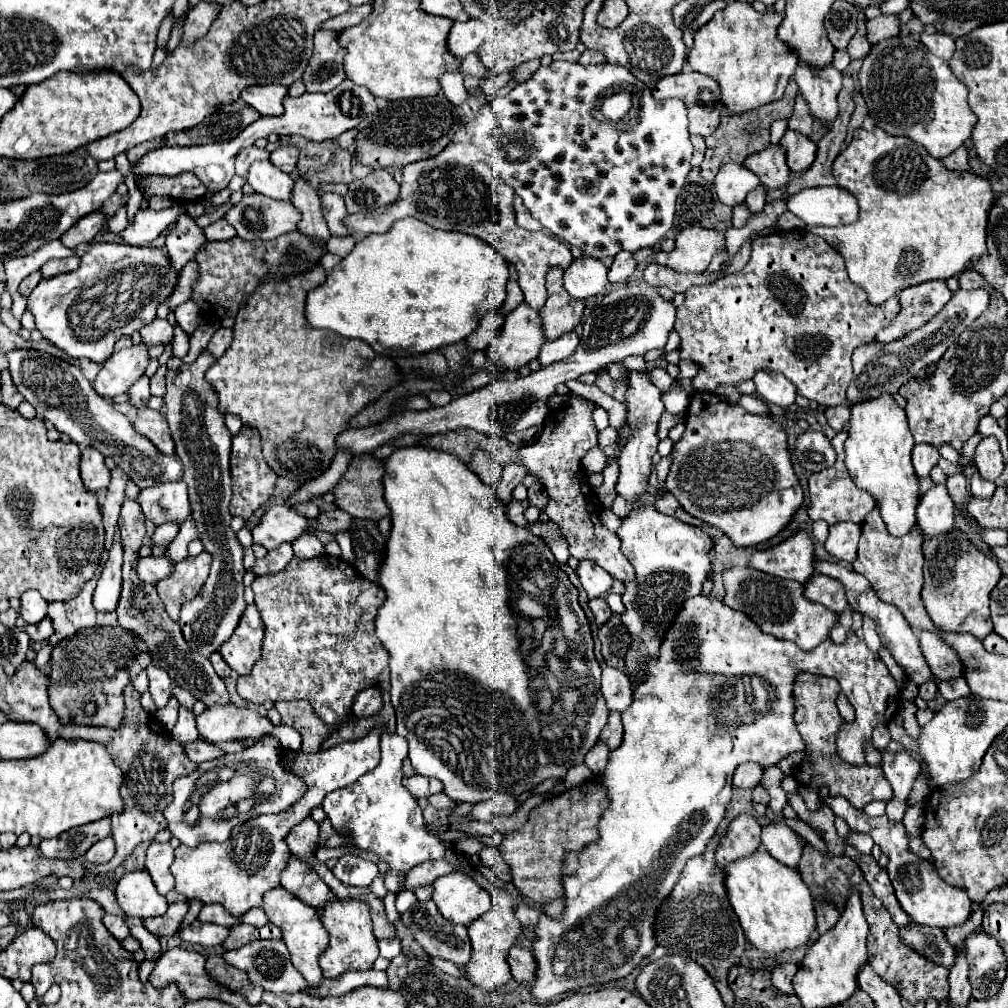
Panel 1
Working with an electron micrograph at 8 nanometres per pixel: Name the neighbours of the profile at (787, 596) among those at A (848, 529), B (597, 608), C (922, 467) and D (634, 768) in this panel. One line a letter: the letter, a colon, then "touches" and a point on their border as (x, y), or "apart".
A: apart
B: apart
C: apart
D: touches (771, 634)

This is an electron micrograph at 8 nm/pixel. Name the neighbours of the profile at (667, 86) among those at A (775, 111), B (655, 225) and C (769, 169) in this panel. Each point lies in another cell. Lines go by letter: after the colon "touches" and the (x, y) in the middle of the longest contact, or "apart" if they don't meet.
A: touches (716, 128)
B: touches (677, 98)
C: apart

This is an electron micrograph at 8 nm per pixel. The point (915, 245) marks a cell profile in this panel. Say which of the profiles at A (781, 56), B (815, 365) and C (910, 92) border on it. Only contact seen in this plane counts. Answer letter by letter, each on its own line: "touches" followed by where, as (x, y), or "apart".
A: apart
B: touches (846, 269)
C: touches (911, 140)

